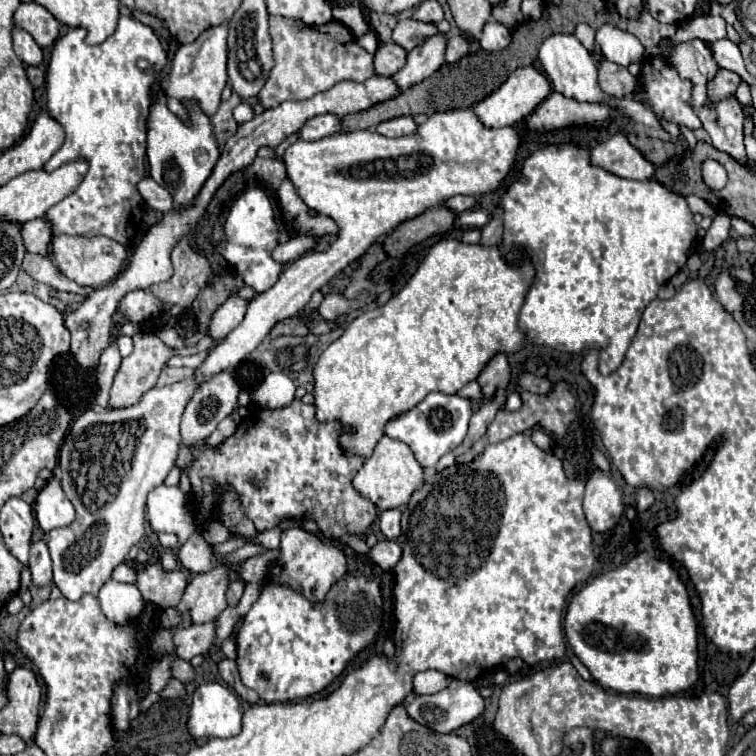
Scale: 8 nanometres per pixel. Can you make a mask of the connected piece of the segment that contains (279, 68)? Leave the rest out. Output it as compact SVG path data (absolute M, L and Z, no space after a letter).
M272 16L270 38L276 64L270 72L268 82L258 94L260 104L264 108L276 108L284 100L306 100L318 92L332 88L336 82L364 82L376 74L372 66L374 56L368 54L362 46L358 46L350 30L338 20L332 20L322 26L304 26L304 30L296 30L292 18Z

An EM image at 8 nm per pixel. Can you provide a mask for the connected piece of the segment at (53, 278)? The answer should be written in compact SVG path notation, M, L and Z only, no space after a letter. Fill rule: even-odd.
M26 252L20 268L28 276L32 276L36 282L48 284L50 288L64 290L64 292L78 292L78 294L90 294L92 292L92 288L80 288L76 282L60 276L60 272L54 268L54 264L46 256L40 256L40 254Z

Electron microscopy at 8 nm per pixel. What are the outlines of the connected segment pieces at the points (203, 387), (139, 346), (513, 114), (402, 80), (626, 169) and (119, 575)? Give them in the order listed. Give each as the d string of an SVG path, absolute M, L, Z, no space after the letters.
M220 372L220 374L212 376L208 382L200 384L200 388L194 392L190 402L186 404L186 410L184 410L182 422L180 422L180 430L182 430L182 438L184 438L186 448L194 448L200 442L204 442L216 430L216 426L226 416L230 416L230 412L238 404L238 392L240 392L240 388L230 372Z
M136 332L134 336L134 350L130 356L122 358L122 364L116 372L114 384L110 388L110 408L126 408L126 406L134 406L144 392L148 392L150 388L154 388L162 368L166 366L166 362L176 356L178 352L170 346L166 346L156 334L148 334L148 332Z
M526 66L526 68L518 68L516 72L512 72L508 76L508 80L494 90L488 98L480 100L476 106L472 106L472 112L480 118L480 122L488 128L502 128L502 126L514 126L516 122L520 122L522 118L526 118L528 114L532 114L532 110L550 94L550 84L546 80L546 76L542 72L538 72L534 66Z
M436 34L428 38L422 46L408 52L406 66L392 76L396 86L400 90L406 90L428 76L432 76L442 64L444 64L444 50L446 50L446 38L444 34Z
M624 134L600 142L590 152L590 164L604 168L610 174L632 180L656 180L656 168L628 142Z
M120 564L120 566L116 566L114 572L112 572L112 580L134 584L134 582L136 582L136 572L134 572L128 564Z

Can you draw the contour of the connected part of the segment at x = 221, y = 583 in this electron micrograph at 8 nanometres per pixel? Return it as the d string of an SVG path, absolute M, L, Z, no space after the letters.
M218 564L210 572L194 576L182 596L178 610L188 610L194 624L214 620L226 608L226 590L232 568L232 564Z

